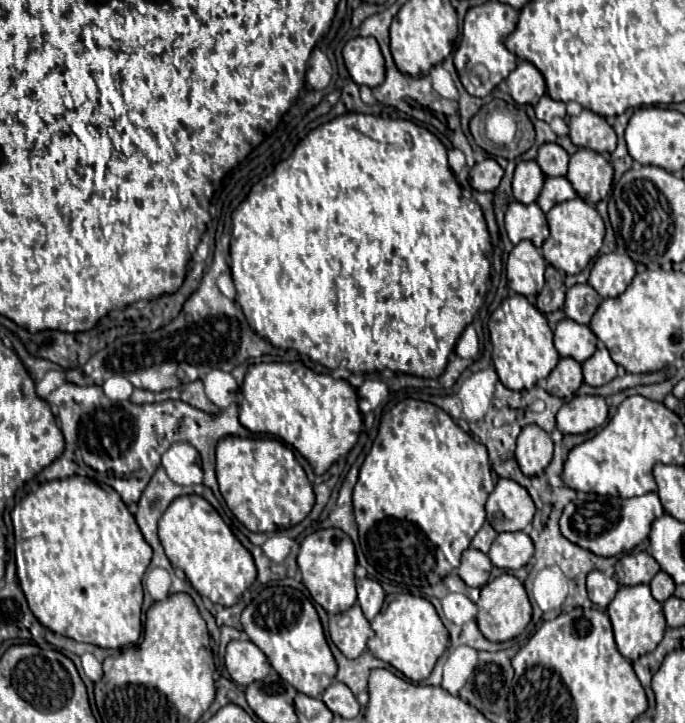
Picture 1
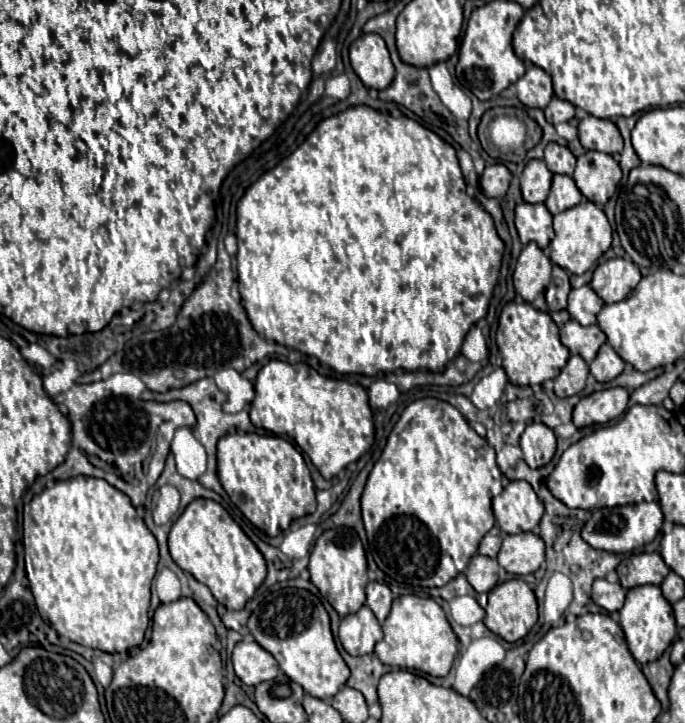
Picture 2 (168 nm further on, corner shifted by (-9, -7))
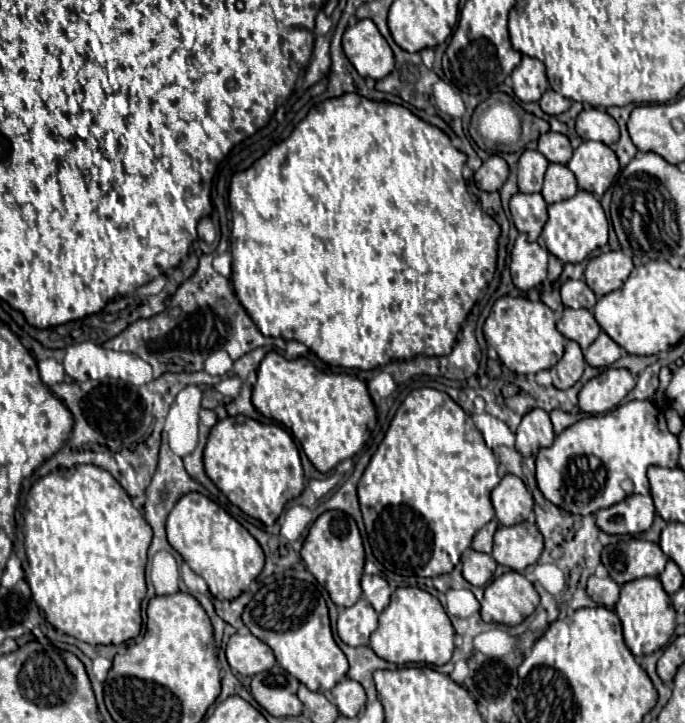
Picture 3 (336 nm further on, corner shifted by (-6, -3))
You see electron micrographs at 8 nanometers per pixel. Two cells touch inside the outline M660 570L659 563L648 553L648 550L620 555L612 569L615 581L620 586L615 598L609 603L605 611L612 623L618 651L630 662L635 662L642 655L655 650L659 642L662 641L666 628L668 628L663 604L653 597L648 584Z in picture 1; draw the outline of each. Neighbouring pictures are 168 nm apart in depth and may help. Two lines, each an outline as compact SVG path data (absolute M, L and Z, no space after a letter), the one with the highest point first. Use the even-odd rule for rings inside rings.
M646 550L620 555L612 574L620 586L647 585L660 570L659 563Z
M649 584L619 586L615 598L605 609L612 623L613 634L619 653L630 662L655 650L668 628L663 604L651 594Z

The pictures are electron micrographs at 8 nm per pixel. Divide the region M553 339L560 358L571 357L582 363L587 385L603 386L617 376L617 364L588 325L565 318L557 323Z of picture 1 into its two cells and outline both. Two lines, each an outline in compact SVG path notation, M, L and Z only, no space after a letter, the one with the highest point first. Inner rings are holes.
M568 318L557 323L553 339L560 358L571 357L582 364L595 353L599 342L588 325L576 323Z
M598 342L595 353L582 364L584 383L592 387L603 386L617 376L617 364L611 359L603 342Z

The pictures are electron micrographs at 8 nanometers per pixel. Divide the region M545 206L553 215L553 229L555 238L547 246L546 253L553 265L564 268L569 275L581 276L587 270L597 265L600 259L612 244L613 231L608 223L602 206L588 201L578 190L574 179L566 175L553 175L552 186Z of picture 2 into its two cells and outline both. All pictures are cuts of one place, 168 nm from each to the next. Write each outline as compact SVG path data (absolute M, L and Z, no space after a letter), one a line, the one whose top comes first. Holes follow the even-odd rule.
M553 175L552 186L545 206L552 215L577 206L584 199L574 179L566 175Z
M584 198L577 206L553 215L553 229L556 235L546 249L553 265L564 268L569 275L577 276L596 267L597 260L611 248L612 244L612 227L604 213L602 206Z

